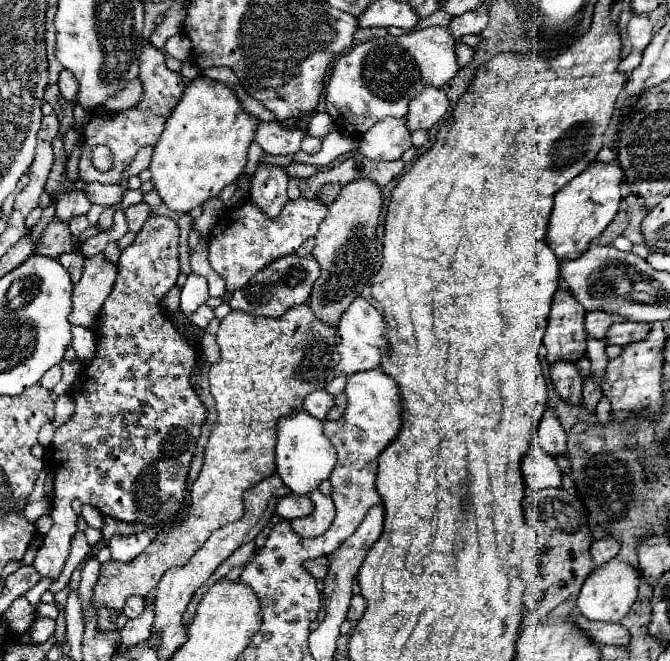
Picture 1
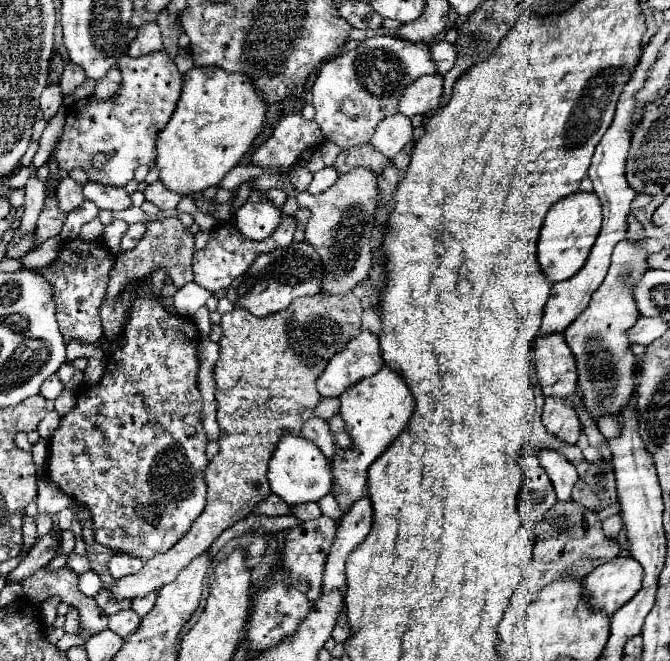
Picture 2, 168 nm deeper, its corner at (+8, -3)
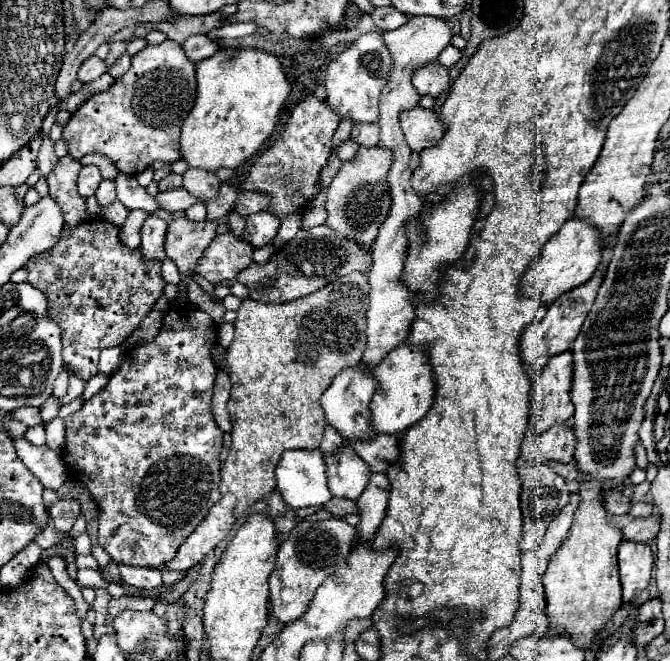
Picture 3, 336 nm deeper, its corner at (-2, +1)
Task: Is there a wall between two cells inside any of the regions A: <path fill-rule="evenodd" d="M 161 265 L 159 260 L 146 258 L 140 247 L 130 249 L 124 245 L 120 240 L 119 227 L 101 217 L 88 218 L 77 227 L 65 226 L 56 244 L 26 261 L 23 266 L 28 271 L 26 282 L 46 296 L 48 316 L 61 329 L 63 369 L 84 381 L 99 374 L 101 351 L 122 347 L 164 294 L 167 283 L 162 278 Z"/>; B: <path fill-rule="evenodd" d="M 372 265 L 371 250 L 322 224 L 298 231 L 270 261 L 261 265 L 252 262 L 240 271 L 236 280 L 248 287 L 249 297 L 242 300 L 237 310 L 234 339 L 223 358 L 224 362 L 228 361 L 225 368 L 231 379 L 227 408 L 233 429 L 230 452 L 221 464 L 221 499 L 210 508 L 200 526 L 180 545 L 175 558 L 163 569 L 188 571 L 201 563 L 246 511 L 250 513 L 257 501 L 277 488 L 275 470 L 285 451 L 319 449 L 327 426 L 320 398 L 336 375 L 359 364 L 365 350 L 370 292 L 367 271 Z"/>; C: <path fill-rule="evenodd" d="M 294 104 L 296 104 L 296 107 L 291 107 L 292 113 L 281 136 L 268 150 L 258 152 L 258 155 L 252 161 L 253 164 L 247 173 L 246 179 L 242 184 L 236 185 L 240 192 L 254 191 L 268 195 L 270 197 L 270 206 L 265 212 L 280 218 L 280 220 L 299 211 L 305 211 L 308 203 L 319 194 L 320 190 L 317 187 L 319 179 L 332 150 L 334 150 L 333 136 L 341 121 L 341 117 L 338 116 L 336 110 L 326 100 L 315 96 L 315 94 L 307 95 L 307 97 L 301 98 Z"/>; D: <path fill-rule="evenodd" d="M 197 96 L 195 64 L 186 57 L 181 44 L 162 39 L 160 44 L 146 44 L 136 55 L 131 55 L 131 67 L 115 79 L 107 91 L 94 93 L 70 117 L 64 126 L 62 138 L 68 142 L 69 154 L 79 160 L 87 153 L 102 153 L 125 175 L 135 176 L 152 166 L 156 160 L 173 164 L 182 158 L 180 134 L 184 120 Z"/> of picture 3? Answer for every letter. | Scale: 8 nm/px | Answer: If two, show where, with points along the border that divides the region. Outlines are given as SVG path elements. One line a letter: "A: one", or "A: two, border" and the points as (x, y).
A: one
B: two, border (366, 274), (360, 271), (343, 274), (305, 296), (286, 302), (261, 302), (249, 298)
C: one
D: one

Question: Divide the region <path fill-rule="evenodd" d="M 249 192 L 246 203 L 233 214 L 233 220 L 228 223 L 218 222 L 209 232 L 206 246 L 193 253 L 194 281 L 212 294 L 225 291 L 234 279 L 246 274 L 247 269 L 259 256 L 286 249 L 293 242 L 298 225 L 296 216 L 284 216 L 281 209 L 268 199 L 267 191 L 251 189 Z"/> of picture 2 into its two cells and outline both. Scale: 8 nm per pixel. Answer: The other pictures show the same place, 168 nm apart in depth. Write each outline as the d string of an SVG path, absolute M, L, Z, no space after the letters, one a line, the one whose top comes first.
M251 189L246 203L233 214L232 222L238 227L241 235L254 241L263 241L272 234L283 213L267 197L267 191Z
M283 216L275 231L263 241L254 241L242 236L240 231L238 231L238 227L232 221L228 223L218 222L217 224L209 232L206 246L200 250L195 250L192 260L194 281L212 294L218 293L218 291L225 291L234 282L234 279L237 279L242 274L246 274L247 269L250 268L250 265L259 256L289 247L293 242L298 221L296 220L296 216Z

